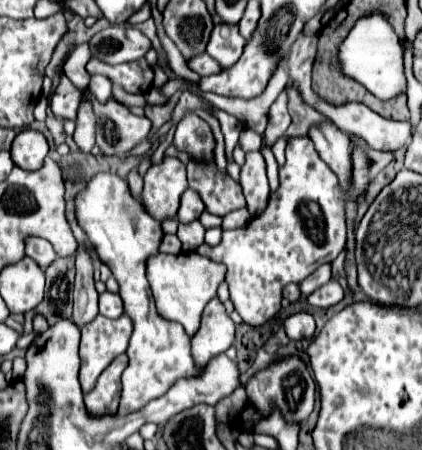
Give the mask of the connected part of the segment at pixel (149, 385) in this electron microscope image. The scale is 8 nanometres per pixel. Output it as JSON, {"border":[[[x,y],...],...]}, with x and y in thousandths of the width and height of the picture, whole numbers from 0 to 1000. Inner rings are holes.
{"border":[[[227,387],[180,440],[180,480],[204,511],[227,564],[261,591],[265,613],[284,631],[294,693],[313,707],[318,733],[303,769],[308,809],[289,831],[289,880],[280,916],[322,916],[355,889],[379,884],[422,840],[474,827],[450,791],[450,747],[422,716],[374,702],[365,658],[346,622],[346,578],[374,560],[384,529],[379,493],[346,476],[332,444],[308,436],[303,409],[270,387]]]}

